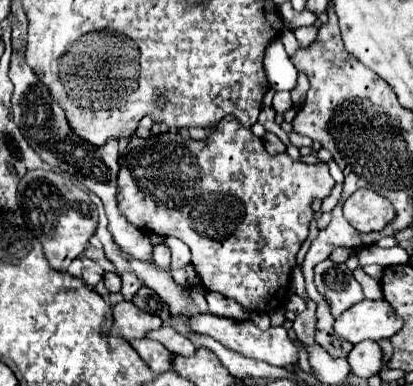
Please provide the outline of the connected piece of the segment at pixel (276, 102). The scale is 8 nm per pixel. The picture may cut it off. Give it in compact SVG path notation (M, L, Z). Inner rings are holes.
M281 91L281 93L275 93L273 97L273 109L277 113L285 113L287 109L291 109L293 103L291 103L291 97L287 95L287 91Z

